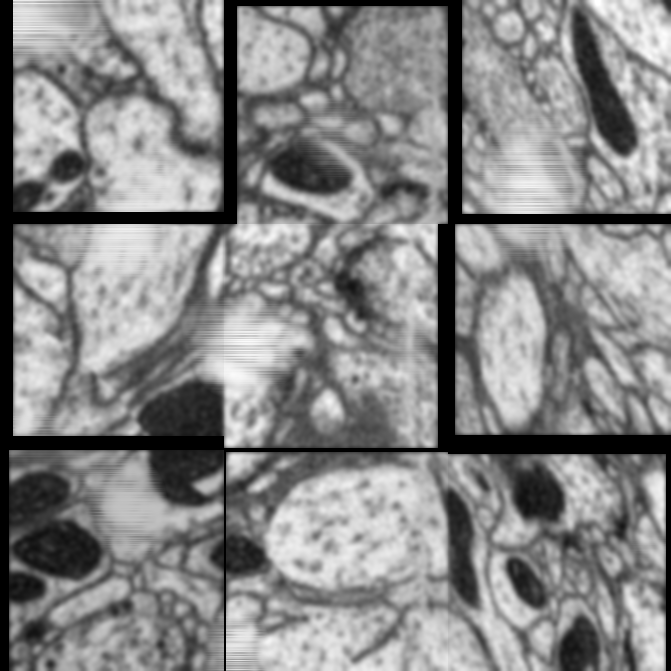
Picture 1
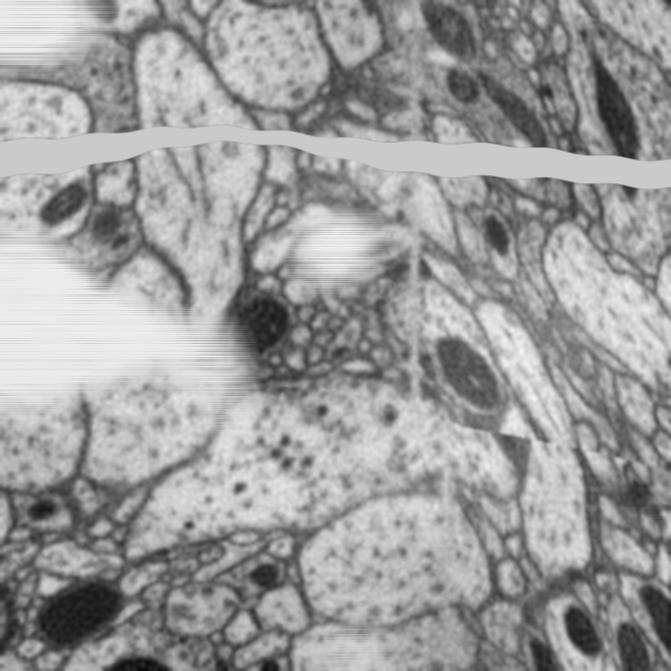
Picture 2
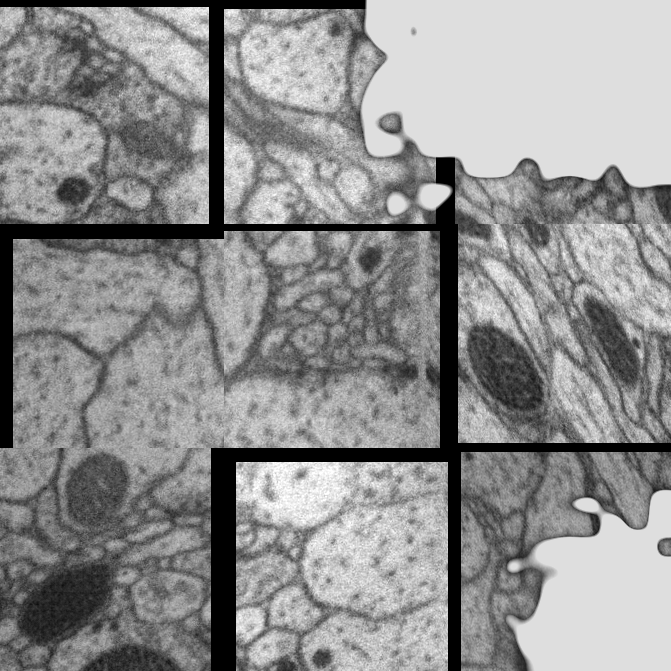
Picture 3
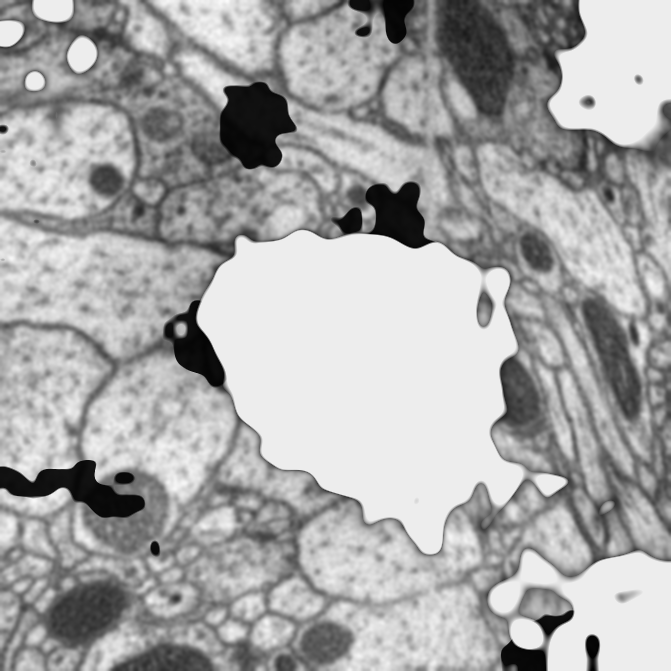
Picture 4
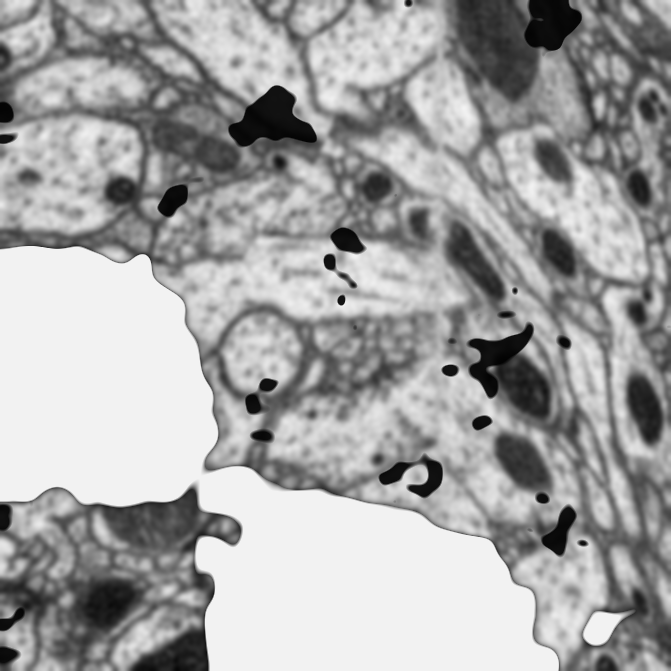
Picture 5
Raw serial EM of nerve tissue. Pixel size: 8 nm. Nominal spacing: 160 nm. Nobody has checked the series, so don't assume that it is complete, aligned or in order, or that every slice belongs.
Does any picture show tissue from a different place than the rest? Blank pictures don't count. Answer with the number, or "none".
none

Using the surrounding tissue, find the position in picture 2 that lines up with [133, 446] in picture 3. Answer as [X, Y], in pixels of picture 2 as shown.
[136, 447]

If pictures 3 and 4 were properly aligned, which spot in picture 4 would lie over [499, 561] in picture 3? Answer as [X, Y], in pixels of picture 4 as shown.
[485, 556]

